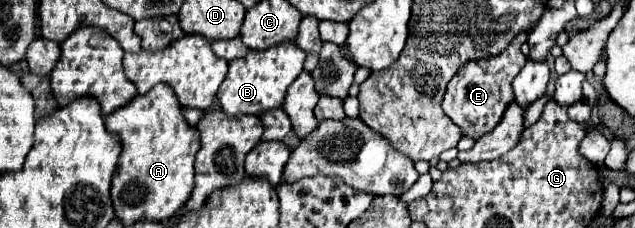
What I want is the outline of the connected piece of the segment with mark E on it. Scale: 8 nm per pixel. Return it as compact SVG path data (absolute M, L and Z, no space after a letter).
M527 31L517 35L503 53L499 53L491 59L479 59L479 61L465 63L455 73L455 77L449 81L445 99L443 99L443 111L447 113L447 117L451 121L455 121L461 127L463 135L467 135L471 139L479 139L481 135L491 131L501 121L501 115L503 115L507 103L513 101L511 81L523 69L523 65L527 61L527 57L521 53L521 45L525 41L527 41Z

